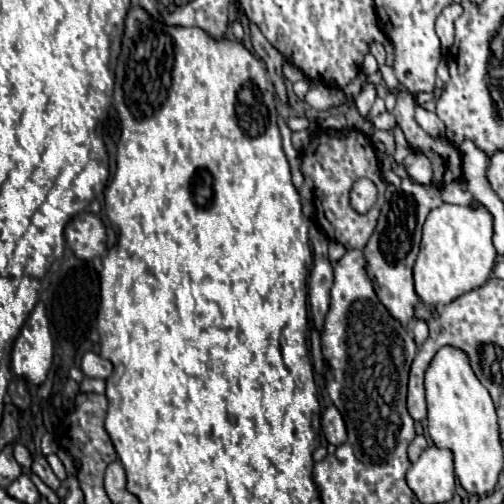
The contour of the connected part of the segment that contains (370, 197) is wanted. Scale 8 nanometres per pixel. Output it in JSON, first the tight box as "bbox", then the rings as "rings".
{"bbox":[351,180,377,214],"rings":[[[357,180],[355,188],[351,190],[351,206],[355,212],[363,214],[377,202],[377,188],[371,184],[371,180]]]}

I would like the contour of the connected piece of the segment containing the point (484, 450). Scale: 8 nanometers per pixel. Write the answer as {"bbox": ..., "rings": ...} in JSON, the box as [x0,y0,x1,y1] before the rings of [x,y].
{"bbox":[425,346,503,496],"rings":[[[443,346],[425,370],[427,396],[427,432],[431,442],[453,452],[455,474],[469,494],[485,496],[493,492],[503,470],[503,446],[493,400],[487,388],[477,380],[467,354],[453,346]]]}

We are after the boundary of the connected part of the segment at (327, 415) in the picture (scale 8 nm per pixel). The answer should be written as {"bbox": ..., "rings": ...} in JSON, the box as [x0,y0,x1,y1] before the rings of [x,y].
{"bbox":[321,405,347,446],"rings":[[[329,405],[322,413],[321,419],[322,431],[325,438],[339,446],[343,442],[347,442],[347,432],[345,432],[345,426],[343,426],[343,420],[341,420],[341,414],[337,412],[337,408],[334,405]]]}

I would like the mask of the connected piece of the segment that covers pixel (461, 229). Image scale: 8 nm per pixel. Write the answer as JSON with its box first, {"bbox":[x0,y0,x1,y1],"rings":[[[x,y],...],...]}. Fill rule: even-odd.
{"bbox":[413,200,495,306],"rings":[[[473,200],[471,206],[443,202],[429,212],[423,224],[421,252],[413,268],[415,292],[423,304],[445,306],[461,294],[483,286],[491,276],[495,256],[491,212],[477,200]]]}

